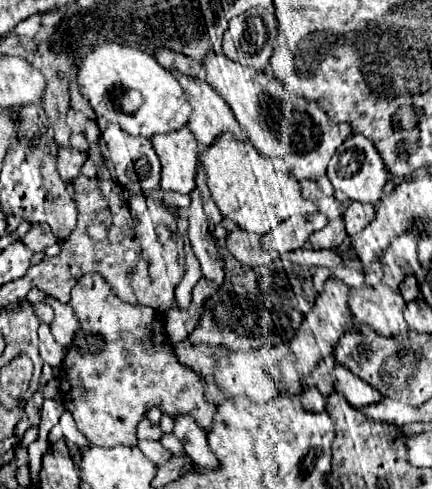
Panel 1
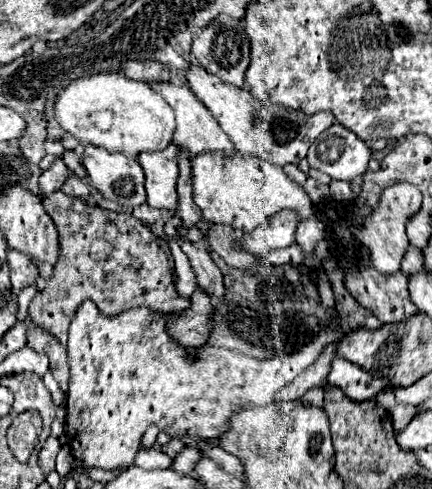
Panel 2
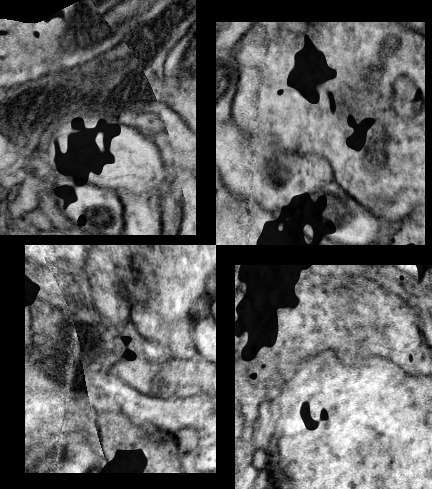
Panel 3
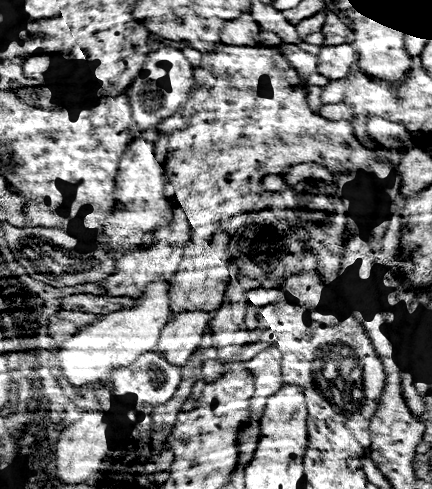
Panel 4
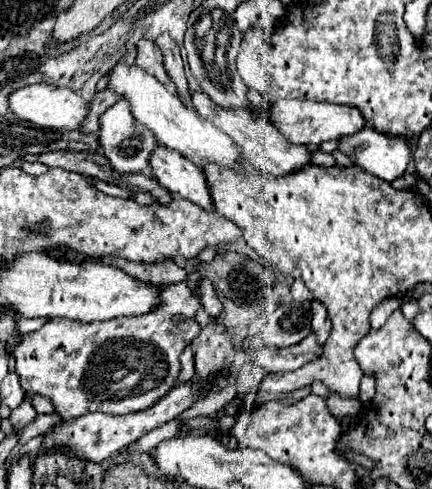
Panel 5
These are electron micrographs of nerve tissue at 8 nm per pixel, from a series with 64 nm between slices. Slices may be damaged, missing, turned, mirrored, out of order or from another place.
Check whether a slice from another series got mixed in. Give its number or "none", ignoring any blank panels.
none

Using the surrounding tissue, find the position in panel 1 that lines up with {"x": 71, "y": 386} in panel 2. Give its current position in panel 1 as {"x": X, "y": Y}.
{"x": 65, "y": 346}

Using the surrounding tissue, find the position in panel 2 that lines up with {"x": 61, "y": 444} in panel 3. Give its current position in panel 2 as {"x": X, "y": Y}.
{"x": 286, "y": 414}

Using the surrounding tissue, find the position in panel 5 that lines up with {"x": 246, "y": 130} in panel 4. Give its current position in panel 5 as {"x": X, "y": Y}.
{"x": 346, "y": 241}

